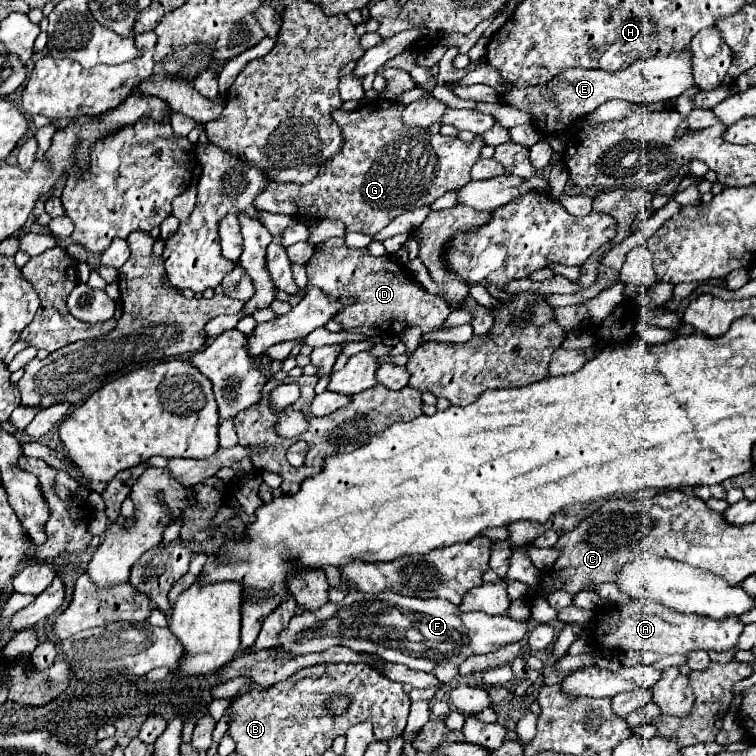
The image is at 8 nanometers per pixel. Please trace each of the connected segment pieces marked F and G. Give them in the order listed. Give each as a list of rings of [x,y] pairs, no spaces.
[[[393,591],[383,593],[347,593],[341,603],[327,603],[317,611],[303,611],[295,615],[289,625],[283,629],[279,637],[279,645],[275,649],[281,651],[283,657],[287,655],[307,655],[307,653],[321,653],[333,645],[349,647],[357,653],[377,653],[389,663],[401,663],[413,671],[433,671],[441,663],[451,663],[459,667],[471,653],[491,653],[507,643],[521,641],[527,633],[529,621],[515,621],[507,615],[491,617],[487,613],[463,613],[455,605],[443,599],[417,599],[405,597]]]
[[[373,101],[355,111],[337,109],[333,117],[343,129],[343,149],[325,161],[315,179],[305,185],[269,183],[255,199],[255,209],[291,217],[339,219],[347,231],[375,235],[397,215],[431,205],[447,191],[467,185],[469,171],[485,147],[483,137],[475,135],[471,143],[465,143],[459,137],[415,129],[403,125],[397,109],[403,109],[399,101]]]

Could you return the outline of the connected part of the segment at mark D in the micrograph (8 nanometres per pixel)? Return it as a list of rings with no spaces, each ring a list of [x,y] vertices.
[[[325,239],[317,245],[315,255],[305,265],[311,285],[325,291],[329,297],[355,297],[357,301],[335,317],[345,329],[359,325],[377,325],[387,335],[397,335],[407,327],[421,327],[425,333],[443,325],[451,313],[443,297],[431,295],[417,285],[409,271],[393,261],[391,255],[373,257],[365,249],[349,249],[343,239]]]

